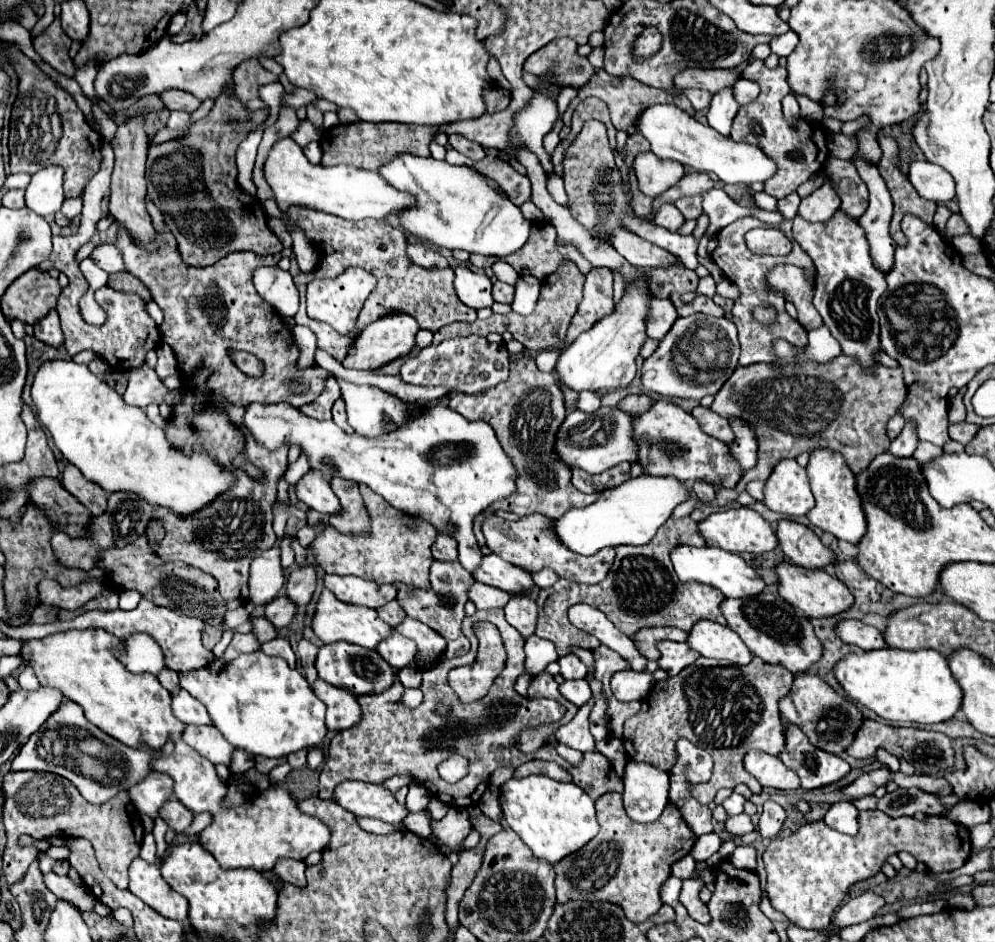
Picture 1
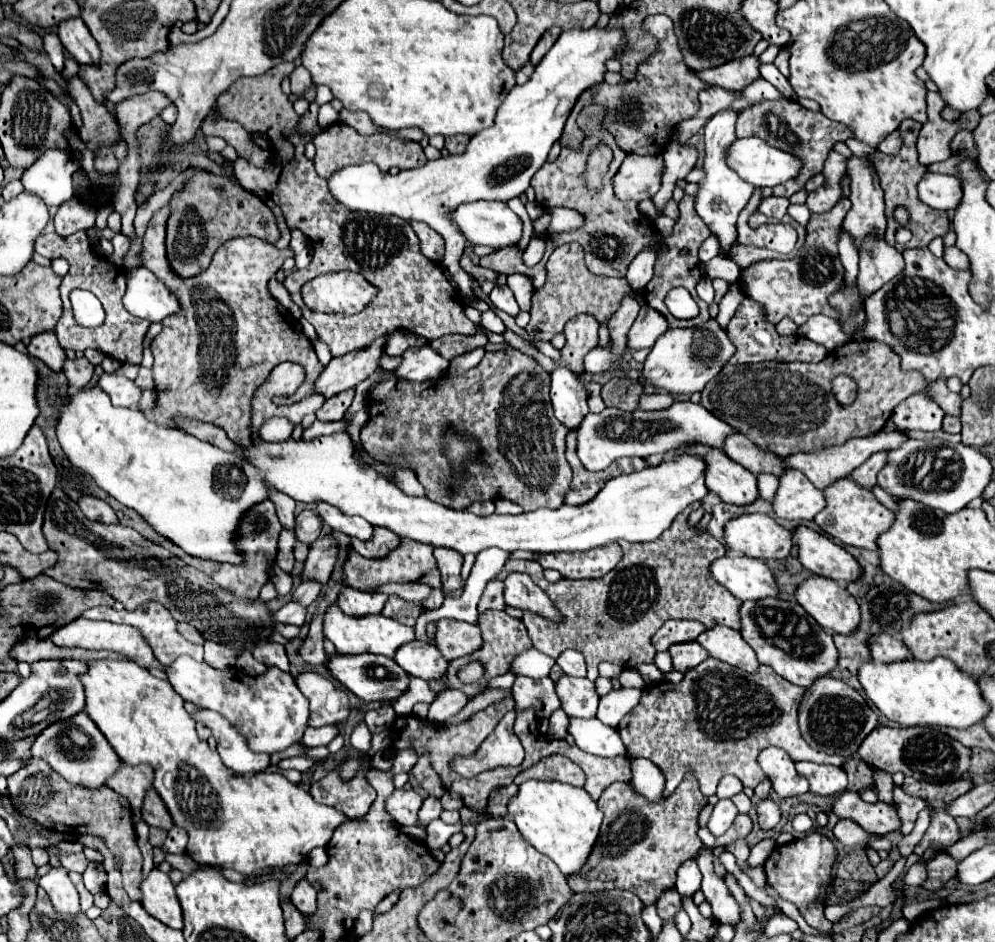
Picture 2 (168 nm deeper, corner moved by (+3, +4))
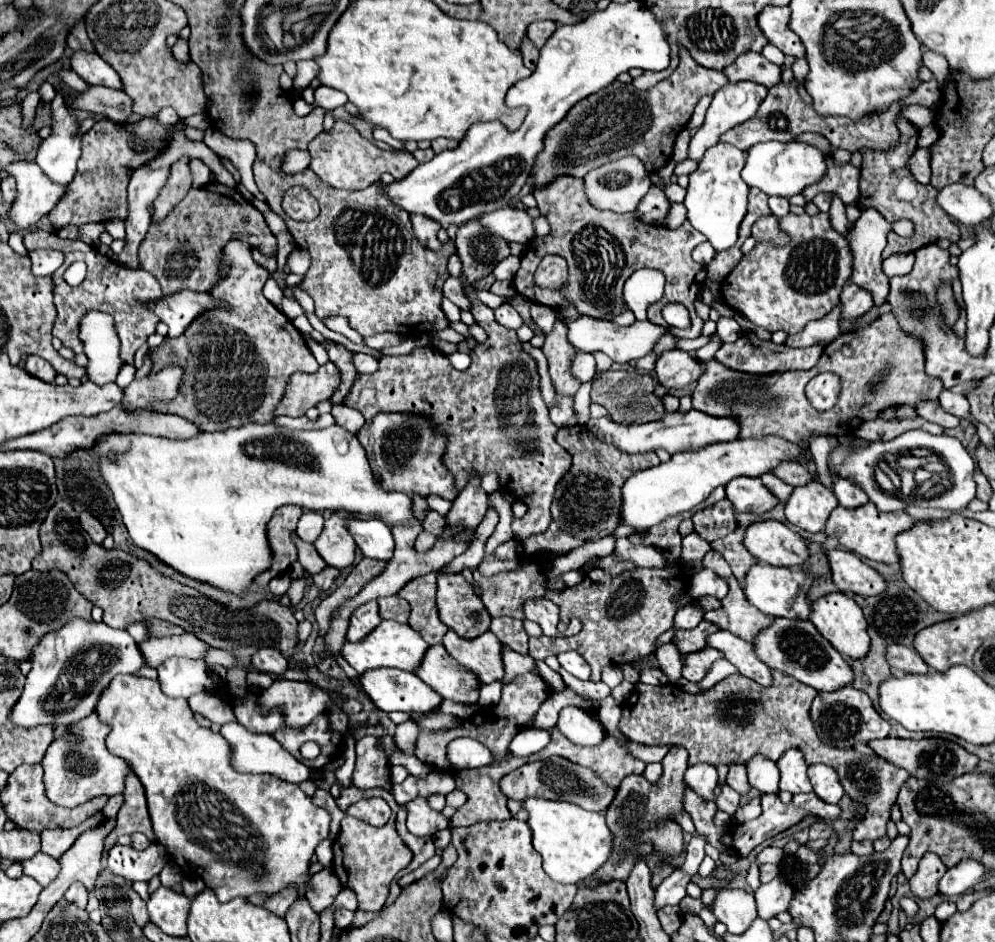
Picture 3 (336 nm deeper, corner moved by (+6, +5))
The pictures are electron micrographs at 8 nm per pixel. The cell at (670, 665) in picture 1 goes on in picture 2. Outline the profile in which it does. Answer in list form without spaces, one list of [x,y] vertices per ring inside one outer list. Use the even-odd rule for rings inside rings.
[[[696,641],[672,645],[670,655],[672,655],[672,661],[674,661],[674,669],[680,671],[680,673],[688,671],[690,667],[700,665],[704,659],[710,657],[708,653],[704,653],[704,647],[700,647]]]

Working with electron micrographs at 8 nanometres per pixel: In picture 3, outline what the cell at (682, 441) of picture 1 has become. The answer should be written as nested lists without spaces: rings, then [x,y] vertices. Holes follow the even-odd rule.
[[[747,476],[733,478],[725,486],[725,492],[727,492],[727,500],[739,512],[763,514],[777,504],[777,498],[773,498],[773,494],[765,490],[759,478],[747,478]]]

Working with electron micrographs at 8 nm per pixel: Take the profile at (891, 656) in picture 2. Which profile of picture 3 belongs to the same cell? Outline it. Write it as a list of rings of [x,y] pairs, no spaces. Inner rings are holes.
[[[891,644],[885,652],[885,658],[893,670],[903,670],[903,672],[927,672],[929,670],[929,666],[921,660],[921,656],[909,646]]]

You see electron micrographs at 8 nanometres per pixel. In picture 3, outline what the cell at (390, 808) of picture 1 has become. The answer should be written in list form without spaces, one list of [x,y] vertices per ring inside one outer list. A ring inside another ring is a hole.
[[[415,798],[403,806],[407,810],[407,828],[415,836],[435,836],[435,832],[449,828],[449,820],[429,808],[425,798]]]

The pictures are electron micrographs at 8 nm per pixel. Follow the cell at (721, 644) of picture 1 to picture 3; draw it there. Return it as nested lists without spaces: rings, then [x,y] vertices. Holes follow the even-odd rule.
[[[719,630],[715,634],[707,636],[707,646],[723,652],[723,656],[747,678],[755,680],[761,686],[769,686],[771,672],[769,668],[755,656],[751,642],[737,638],[731,632]]]

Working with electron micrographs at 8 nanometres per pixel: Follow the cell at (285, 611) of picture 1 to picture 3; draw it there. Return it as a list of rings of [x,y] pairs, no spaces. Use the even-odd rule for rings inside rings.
[[[329,566],[329,570],[323,570],[323,572],[319,572],[319,574],[313,576],[313,584],[315,584],[317,588],[321,588],[321,590],[329,590],[337,574],[339,574],[339,570]]]

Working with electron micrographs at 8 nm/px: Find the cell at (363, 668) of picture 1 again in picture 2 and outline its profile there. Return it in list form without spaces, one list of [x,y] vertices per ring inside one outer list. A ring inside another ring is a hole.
[[[334,655],[328,669],[346,689],[366,703],[394,703],[410,683],[410,675],[394,659],[386,659],[382,655]]]

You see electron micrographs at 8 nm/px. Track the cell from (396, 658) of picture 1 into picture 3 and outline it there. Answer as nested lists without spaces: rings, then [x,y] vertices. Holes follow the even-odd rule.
[[[441,644],[427,648],[415,674],[447,700],[475,702],[479,698],[481,682],[477,682],[477,676],[457,666]]]

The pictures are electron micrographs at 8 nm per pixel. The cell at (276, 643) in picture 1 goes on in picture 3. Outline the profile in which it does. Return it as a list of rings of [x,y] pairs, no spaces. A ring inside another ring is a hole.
[[[273,648],[257,650],[251,660],[253,660],[253,668],[275,674],[275,676],[279,676],[287,670],[287,660],[283,658],[283,654],[279,650],[273,650]]]

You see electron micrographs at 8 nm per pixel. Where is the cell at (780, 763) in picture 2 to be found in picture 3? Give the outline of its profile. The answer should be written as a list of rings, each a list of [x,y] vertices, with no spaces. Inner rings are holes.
[[[791,748],[787,750],[779,760],[777,768],[781,772],[779,780],[779,790],[787,790],[791,794],[801,794],[801,792],[813,792],[811,782],[807,778],[807,762],[801,754],[801,750]]]

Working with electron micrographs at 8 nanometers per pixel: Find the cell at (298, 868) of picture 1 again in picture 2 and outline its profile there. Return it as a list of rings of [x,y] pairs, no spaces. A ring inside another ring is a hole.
[[[300,879],[292,891],[292,903],[296,905],[296,909],[302,915],[312,915],[312,911],[316,911],[316,891],[312,889],[312,885],[308,885],[306,879]]]

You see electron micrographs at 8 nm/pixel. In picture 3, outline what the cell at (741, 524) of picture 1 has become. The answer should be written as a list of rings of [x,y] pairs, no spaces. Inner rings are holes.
[[[759,520],[749,524],[743,546],[763,564],[789,568],[807,560],[803,538],[777,520]]]

